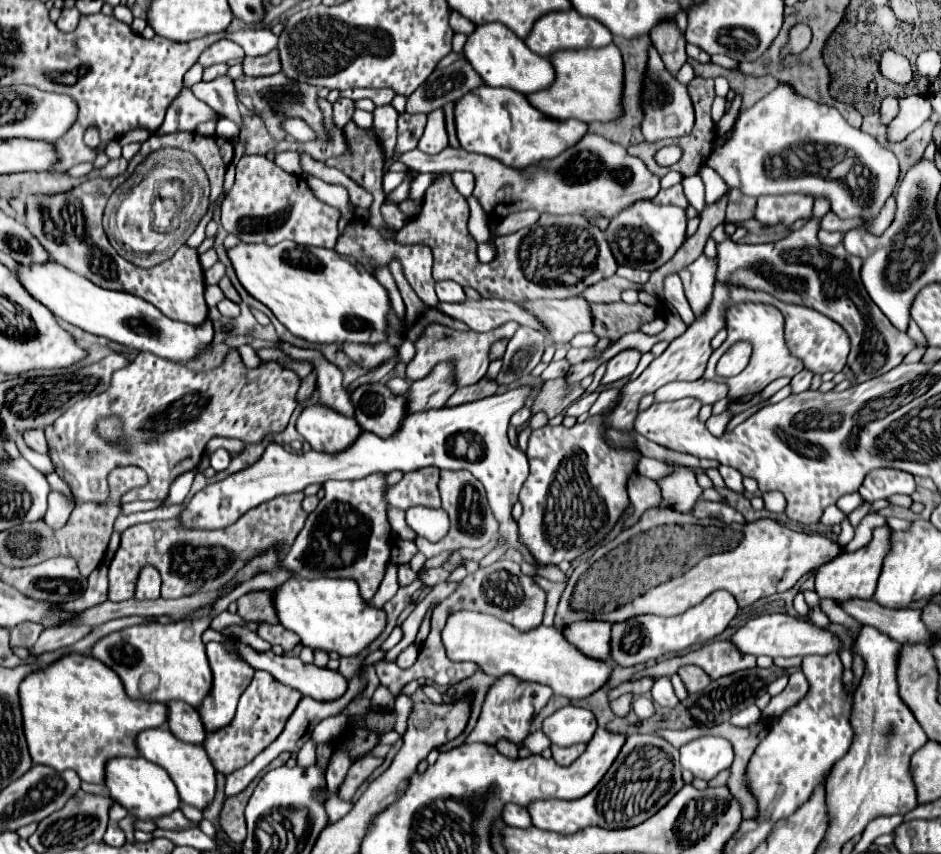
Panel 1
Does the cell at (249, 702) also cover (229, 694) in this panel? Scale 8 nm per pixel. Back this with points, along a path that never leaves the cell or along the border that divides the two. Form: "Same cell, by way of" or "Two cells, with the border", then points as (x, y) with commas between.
Two cells, with the border (207, 732), (218, 731), (218, 729), (232, 723), (233, 716), (236, 716), (238, 701), (243, 695), (245, 688), (251, 683), (252, 671)

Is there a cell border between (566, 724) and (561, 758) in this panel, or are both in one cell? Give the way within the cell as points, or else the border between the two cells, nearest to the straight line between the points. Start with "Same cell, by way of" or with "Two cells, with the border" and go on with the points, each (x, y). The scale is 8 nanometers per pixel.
Two cells, with the border (551, 745), (558, 745), (558, 747), (570, 747), (570, 745), (577, 745), (578, 743), (587, 744)

